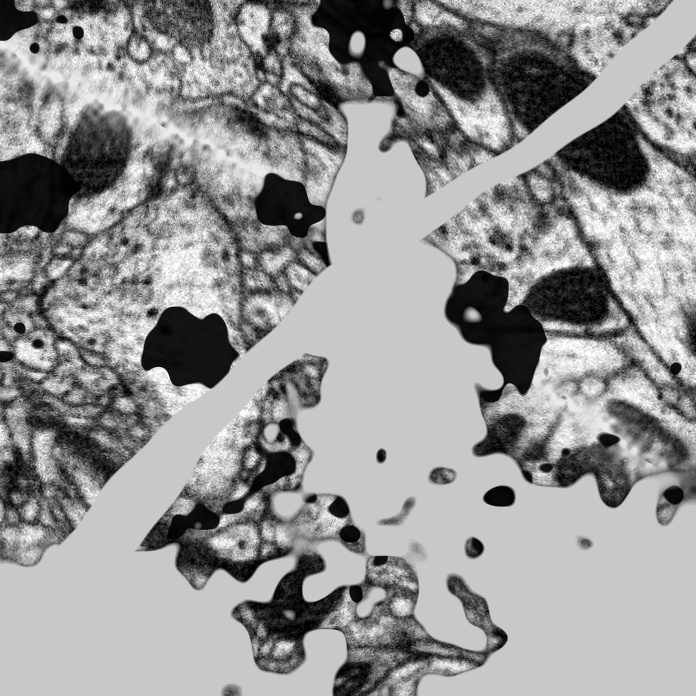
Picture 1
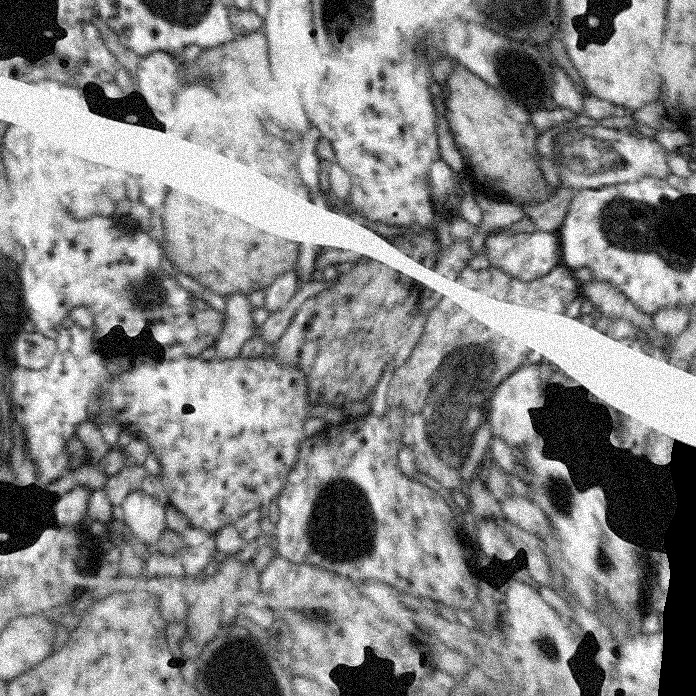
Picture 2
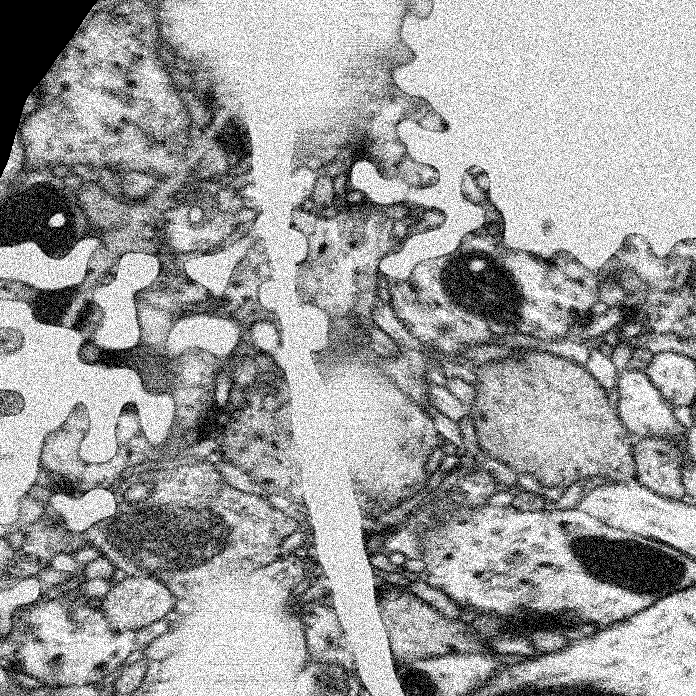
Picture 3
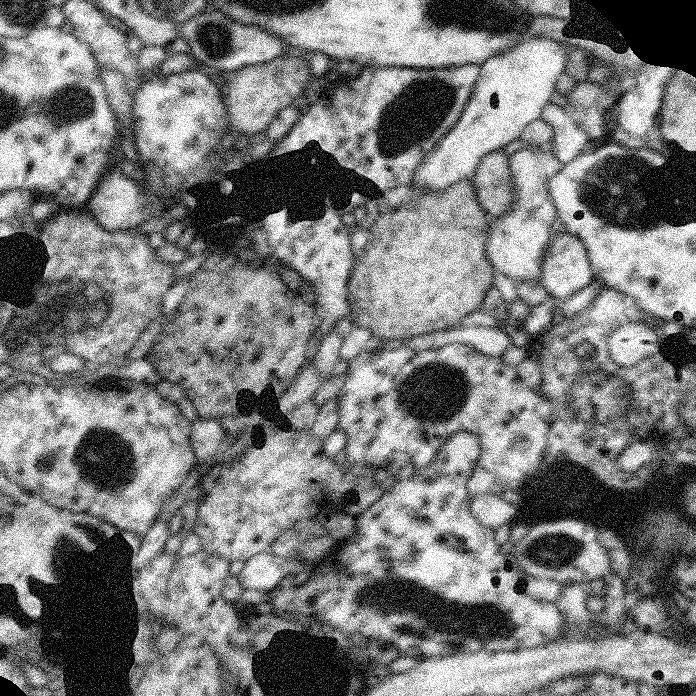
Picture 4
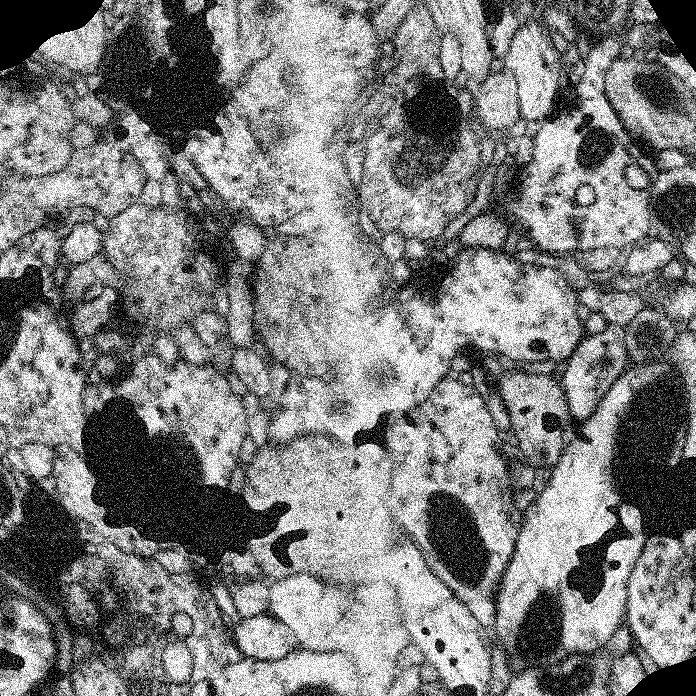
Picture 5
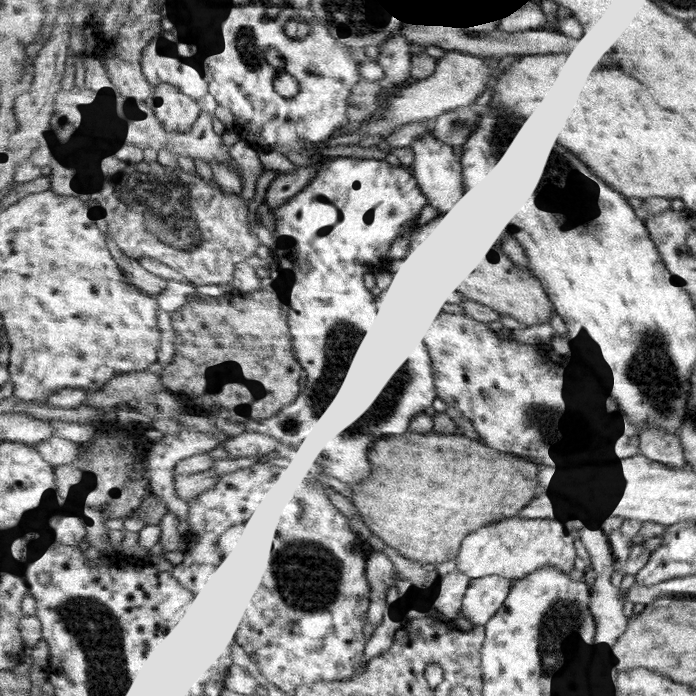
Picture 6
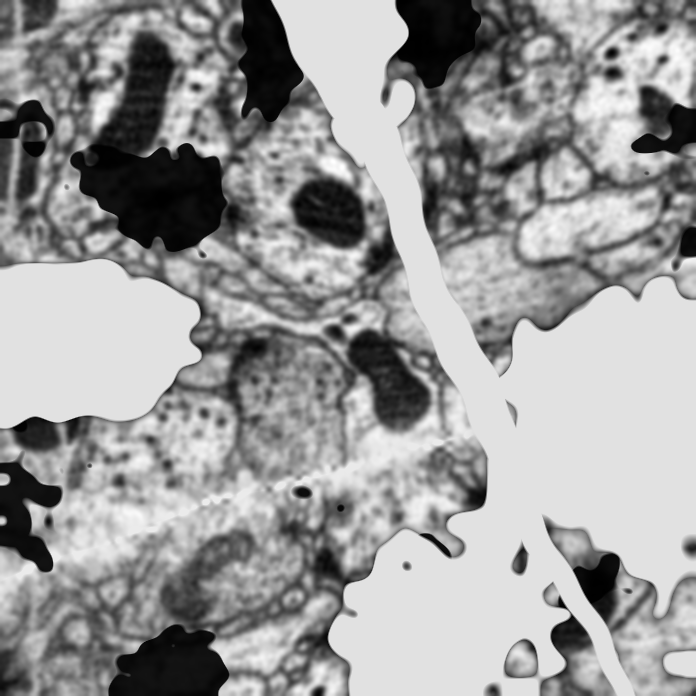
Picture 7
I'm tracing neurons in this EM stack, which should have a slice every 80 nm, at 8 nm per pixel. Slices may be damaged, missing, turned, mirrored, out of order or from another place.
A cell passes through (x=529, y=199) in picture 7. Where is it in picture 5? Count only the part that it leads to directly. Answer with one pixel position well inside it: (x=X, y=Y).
(x=250, y=601)

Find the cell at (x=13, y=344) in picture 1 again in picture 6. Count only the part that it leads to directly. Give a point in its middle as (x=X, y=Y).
(x=68, y=529)

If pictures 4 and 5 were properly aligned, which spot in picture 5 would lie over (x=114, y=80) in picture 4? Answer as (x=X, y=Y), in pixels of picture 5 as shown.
(x=582, y=262)

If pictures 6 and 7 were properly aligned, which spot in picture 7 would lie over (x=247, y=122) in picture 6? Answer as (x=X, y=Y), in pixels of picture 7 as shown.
(x=323, y=657)

